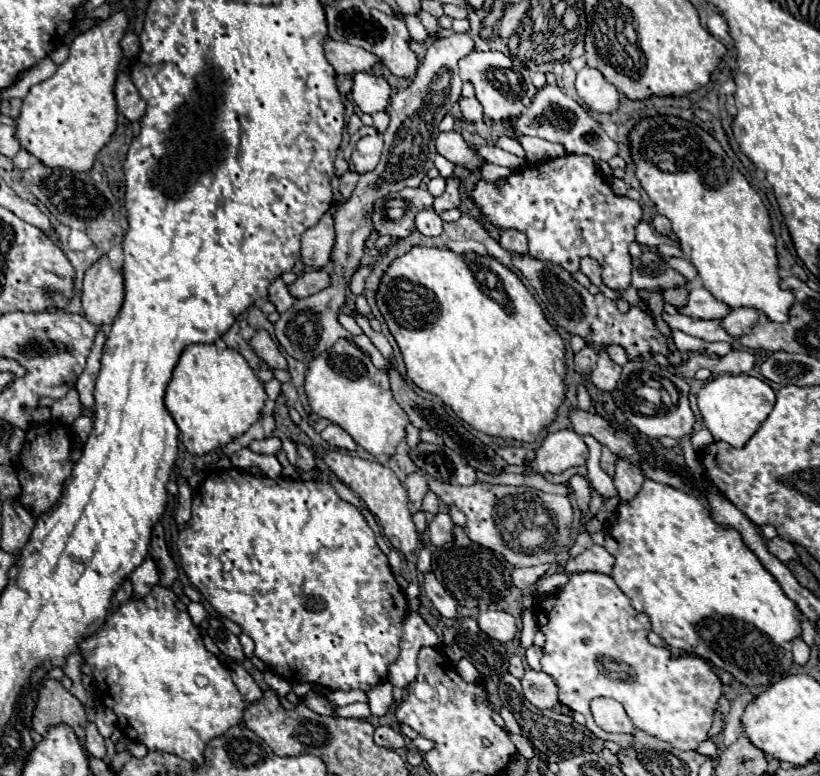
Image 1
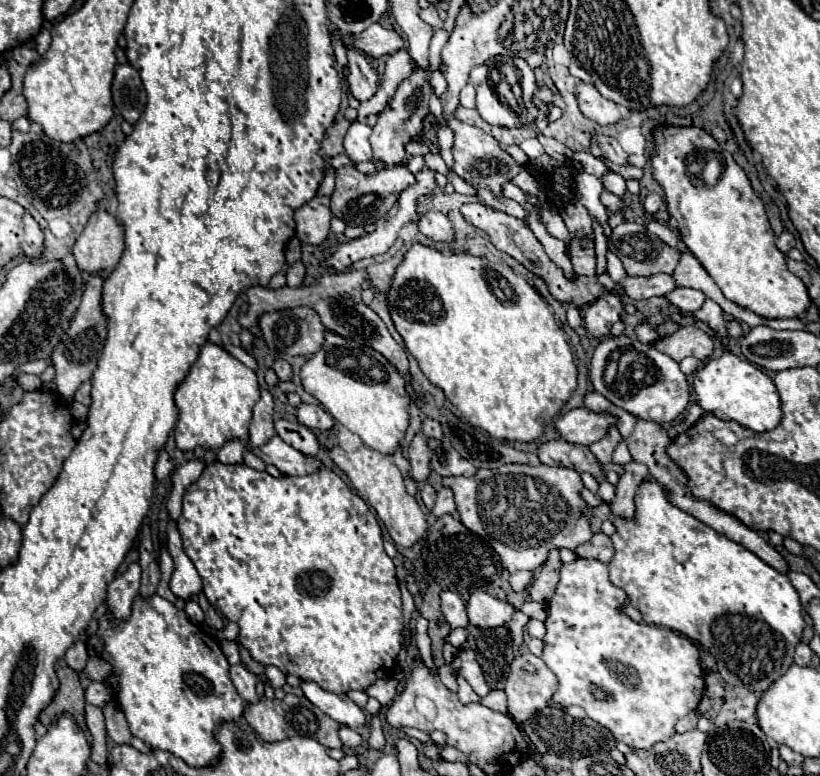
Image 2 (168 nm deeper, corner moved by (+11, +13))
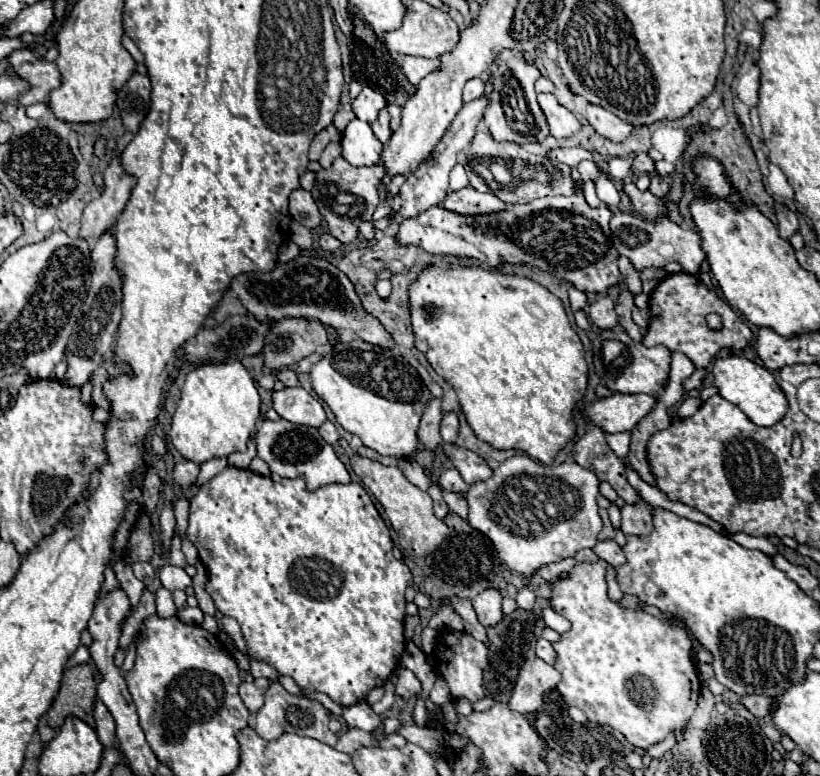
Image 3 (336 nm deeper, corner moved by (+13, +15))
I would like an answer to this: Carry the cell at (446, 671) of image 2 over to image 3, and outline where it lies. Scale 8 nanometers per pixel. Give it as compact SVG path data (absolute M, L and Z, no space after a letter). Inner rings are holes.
M437 675L434 686L430 691L429 698L437 706L452 702L453 700L446 682L441 679L441 676L439 675Z

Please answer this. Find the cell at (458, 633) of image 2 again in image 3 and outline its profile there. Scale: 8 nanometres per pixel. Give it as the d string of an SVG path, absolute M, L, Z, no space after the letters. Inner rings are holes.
M495 588L483 590L473 598L473 608L477 612L477 618L483 626L495 626L501 618L501 594Z

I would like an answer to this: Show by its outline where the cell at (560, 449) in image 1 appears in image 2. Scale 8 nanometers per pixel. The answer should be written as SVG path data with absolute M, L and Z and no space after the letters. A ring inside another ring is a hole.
M575 408L555 420L555 430L567 442L589 446L601 440L611 424L615 424L613 416L593 414L585 408Z

